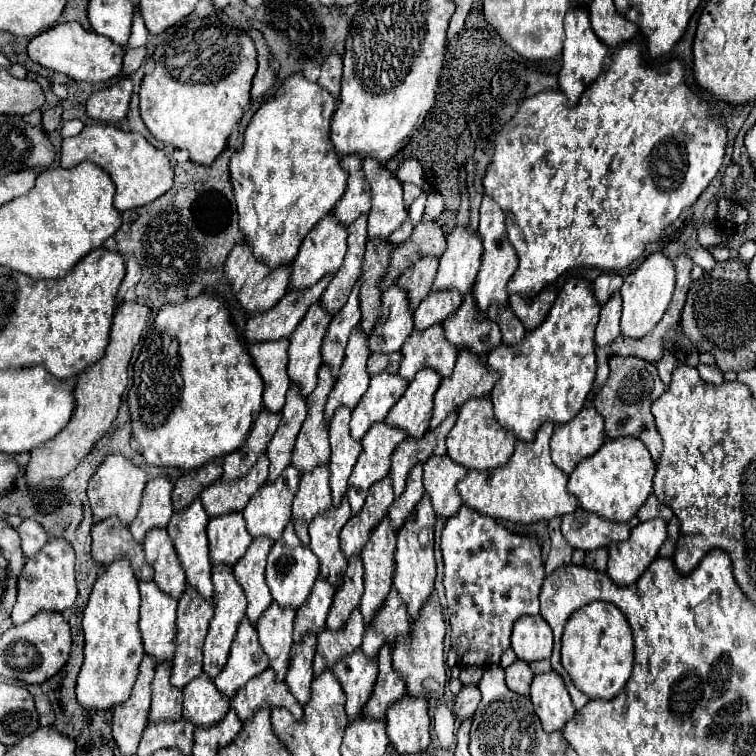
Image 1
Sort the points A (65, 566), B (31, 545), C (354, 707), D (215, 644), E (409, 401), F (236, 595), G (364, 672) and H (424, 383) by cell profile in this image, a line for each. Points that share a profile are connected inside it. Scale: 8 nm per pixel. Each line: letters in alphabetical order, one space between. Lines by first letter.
A
B
C G
D F
E H

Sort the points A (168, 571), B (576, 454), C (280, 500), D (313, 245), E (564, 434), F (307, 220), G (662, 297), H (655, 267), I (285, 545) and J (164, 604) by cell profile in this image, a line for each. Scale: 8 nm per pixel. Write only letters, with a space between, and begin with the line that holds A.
A
B E
C
D
F
G H
I
J

